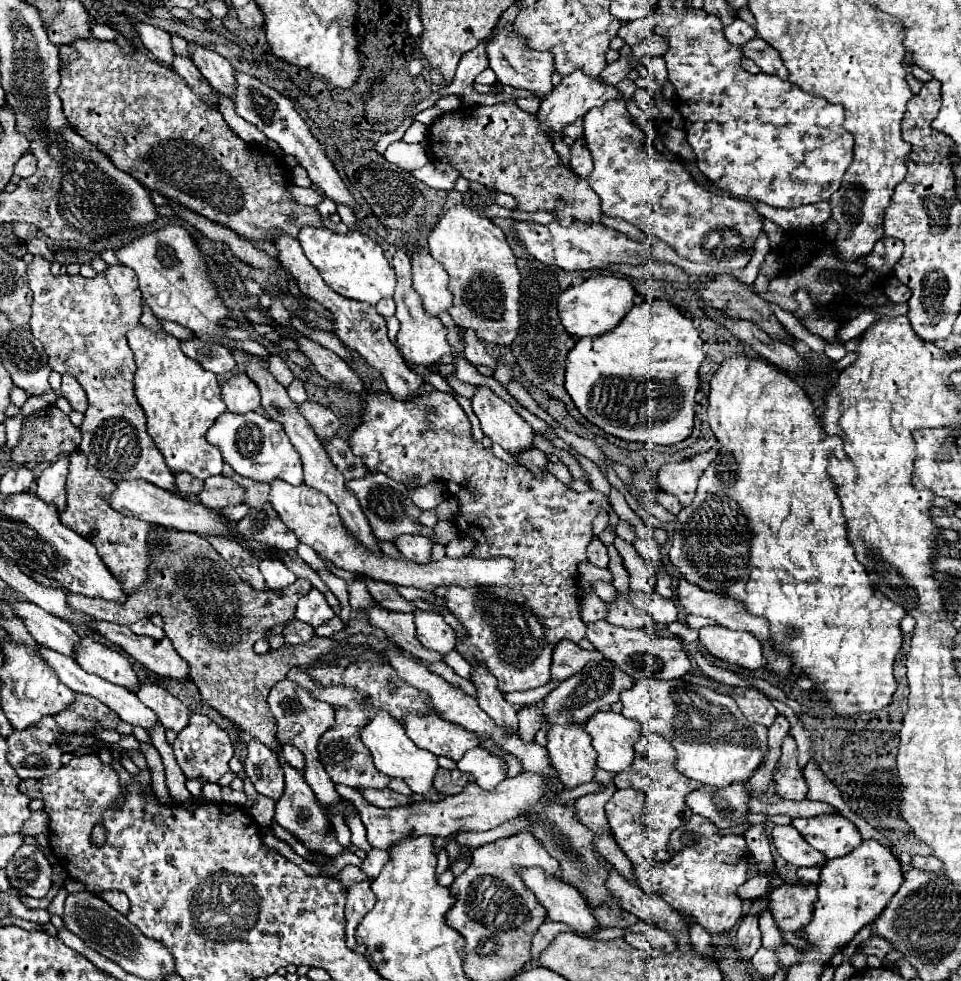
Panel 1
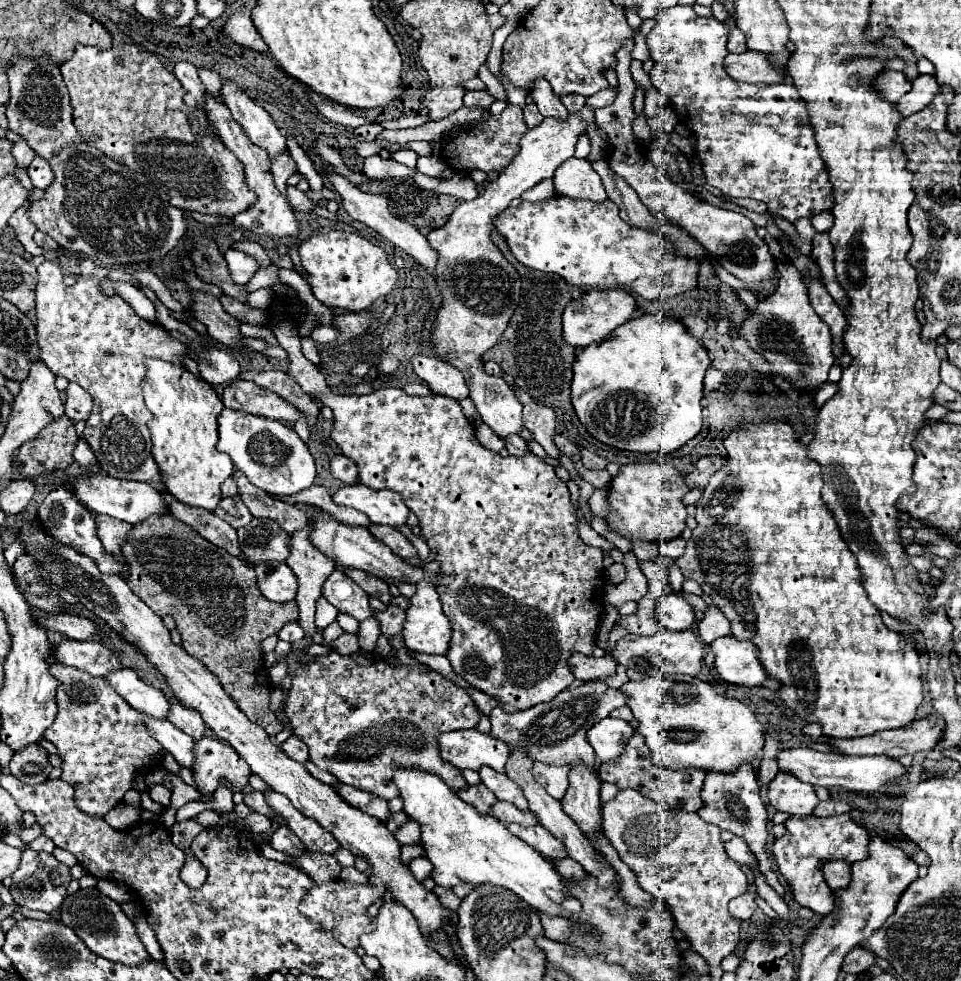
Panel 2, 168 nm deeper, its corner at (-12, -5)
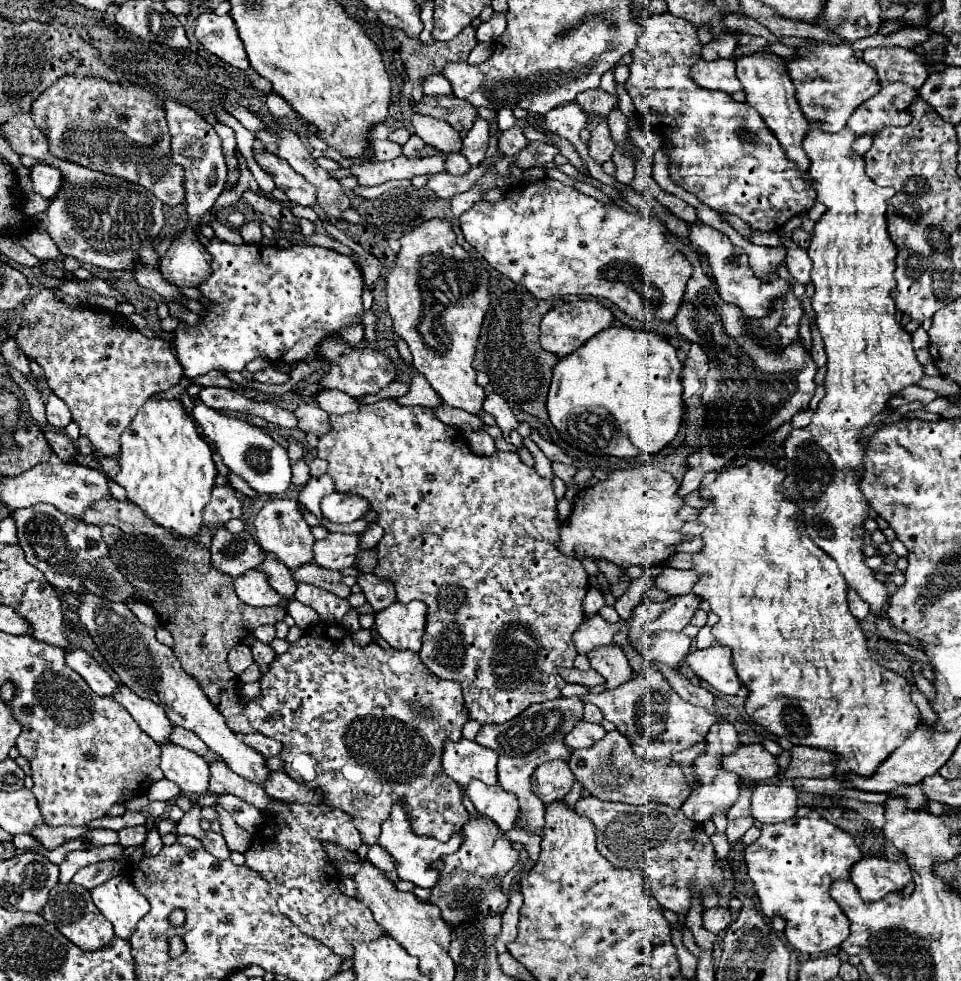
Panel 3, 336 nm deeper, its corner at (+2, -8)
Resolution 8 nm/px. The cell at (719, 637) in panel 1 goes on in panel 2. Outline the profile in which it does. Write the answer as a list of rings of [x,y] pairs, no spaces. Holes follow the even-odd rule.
[[[720,637],[712,645],[714,665],[722,681],[730,685],[756,687],[768,677],[758,661],[758,649],[750,641]]]

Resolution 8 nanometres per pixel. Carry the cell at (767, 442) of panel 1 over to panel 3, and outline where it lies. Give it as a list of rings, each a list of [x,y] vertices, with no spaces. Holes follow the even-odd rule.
[[[748,458],[746,464],[720,472],[710,486],[700,490],[700,496],[706,500],[706,506],[698,508],[698,514],[706,516],[706,528],[700,536],[704,540],[704,546],[700,548],[698,554],[692,556],[692,562],[694,562],[692,570],[698,574],[698,580],[692,588],[692,592],[698,594],[700,598],[704,598],[710,604],[712,612],[718,614],[718,618],[720,618],[720,622],[716,622],[712,626],[712,634],[718,640],[718,644],[730,646],[734,650],[734,668],[736,668],[742,684],[750,690],[750,696],[746,700],[748,716],[754,722],[758,722],[760,726],[764,726],[768,732],[772,732],[776,736],[786,736],[792,744],[824,748],[824,750],[830,750],[830,752],[842,756],[838,762],[836,774],[854,772],[854,774],[870,776],[880,766],[880,762],[884,762],[888,758],[890,752],[894,752],[900,744],[904,744],[906,738],[910,738],[916,732],[920,712],[910,698],[910,682],[902,674],[898,674],[890,668],[884,668],[870,658],[868,640],[860,628],[860,622],[848,610],[848,600],[846,600],[848,586],[844,586],[844,578],[840,578],[836,560],[832,560],[828,554],[824,554],[824,550],[814,546],[812,538],[806,532],[804,516],[802,516],[798,504],[794,500],[788,500],[784,496],[784,490],[780,490],[784,478],[786,478],[786,472],[780,470],[778,466],[774,466],[772,462]]]

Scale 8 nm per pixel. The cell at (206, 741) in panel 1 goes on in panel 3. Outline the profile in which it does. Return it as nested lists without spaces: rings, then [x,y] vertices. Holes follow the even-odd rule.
[[[222,760],[210,762],[210,794],[234,794],[248,804],[260,808],[268,814],[266,826],[256,834],[252,846],[248,848],[246,866],[258,870],[270,884],[270,888],[280,894],[278,908],[290,918],[304,934],[316,938],[318,942],[332,948],[338,956],[352,956],[352,942],[356,940],[376,940],[384,934],[384,928],[372,918],[372,912],[356,898],[340,892],[336,880],[336,868],[330,864],[322,842],[334,842],[342,848],[358,848],[362,836],[354,826],[350,814],[342,810],[320,810],[318,806],[296,806],[280,800],[268,798],[260,786],[252,786],[246,778],[234,774]]]

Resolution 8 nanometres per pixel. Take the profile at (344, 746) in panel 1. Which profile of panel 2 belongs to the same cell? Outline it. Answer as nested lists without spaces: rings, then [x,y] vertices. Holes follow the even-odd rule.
[[[330,651],[328,655],[314,657],[302,665],[290,677],[288,699],[284,713],[290,719],[294,735],[298,735],[310,751],[310,761],[332,773],[340,783],[352,785],[360,791],[368,791],[384,801],[398,797],[398,787],[394,787],[394,771],[398,767],[408,767],[420,771],[436,773],[454,793],[466,789],[466,779],[460,769],[444,763],[438,751],[438,735],[456,729],[474,729],[480,721],[480,711],[476,709],[472,697],[464,687],[458,687],[448,677],[428,667],[392,665],[388,661],[376,659],[370,665],[360,665],[350,655],[340,655]]]

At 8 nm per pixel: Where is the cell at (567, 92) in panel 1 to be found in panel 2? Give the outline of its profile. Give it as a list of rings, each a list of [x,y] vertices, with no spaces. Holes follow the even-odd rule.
[[[584,107],[578,115],[570,115],[566,121],[544,119],[538,127],[530,129],[522,137],[518,155],[494,181],[484,187],[484,191],[474,201],[460,203],[444,227],[432,229],[426,235],[430,245],[438,251],[434,281],[442,299],[440,309],[434,315],[430,345],[446,363],[464,375],[470,389],[470,399],[478,403],[482,421],[498,437],[520,433],[522,403],[516,399],[514,391],[502,377],[484,372],[482,355],[500,339],[520,301],[520,275],[492,243],[492,221],[510,205],[514,197],[520,197],[526,189],[534,187],[542,179],[552,177],[556,167],[574,155],[578,135],[584,133],[588,121],[592,119],[594,111],[590,107]]]

